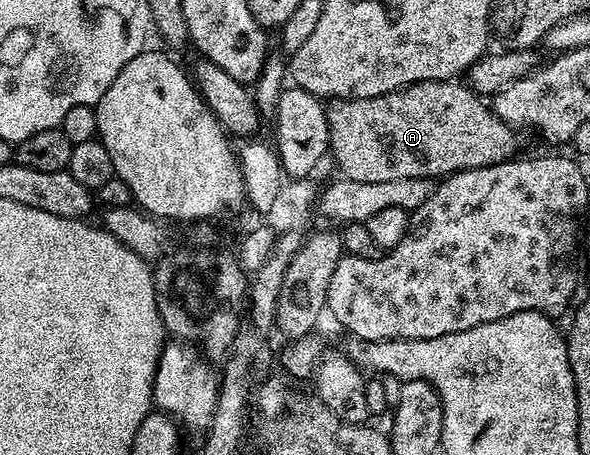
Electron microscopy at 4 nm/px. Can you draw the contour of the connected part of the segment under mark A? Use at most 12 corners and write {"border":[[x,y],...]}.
{"border":[[465,81],[329,103],[341,177],[441,180],[519,153]]}

